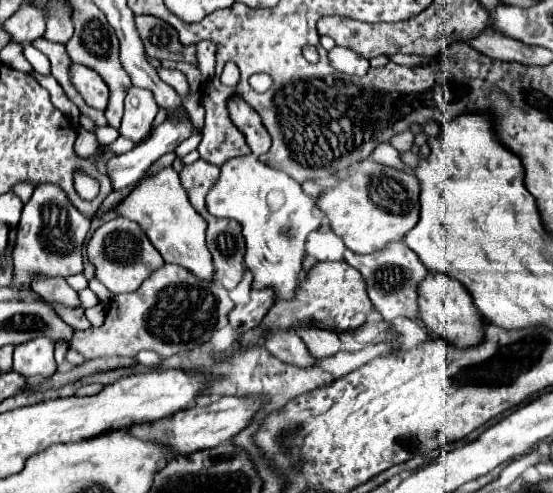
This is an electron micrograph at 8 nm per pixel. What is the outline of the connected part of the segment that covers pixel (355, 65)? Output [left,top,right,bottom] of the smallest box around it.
[328,47,370,75]

